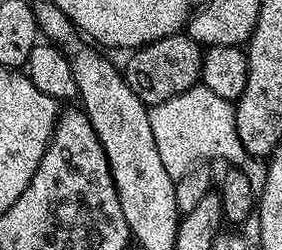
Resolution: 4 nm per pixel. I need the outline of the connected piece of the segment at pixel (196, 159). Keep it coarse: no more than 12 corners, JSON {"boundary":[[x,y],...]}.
{"boundary":[[201,83],[149,112],[172,174],[239,145],[234,104]]}

